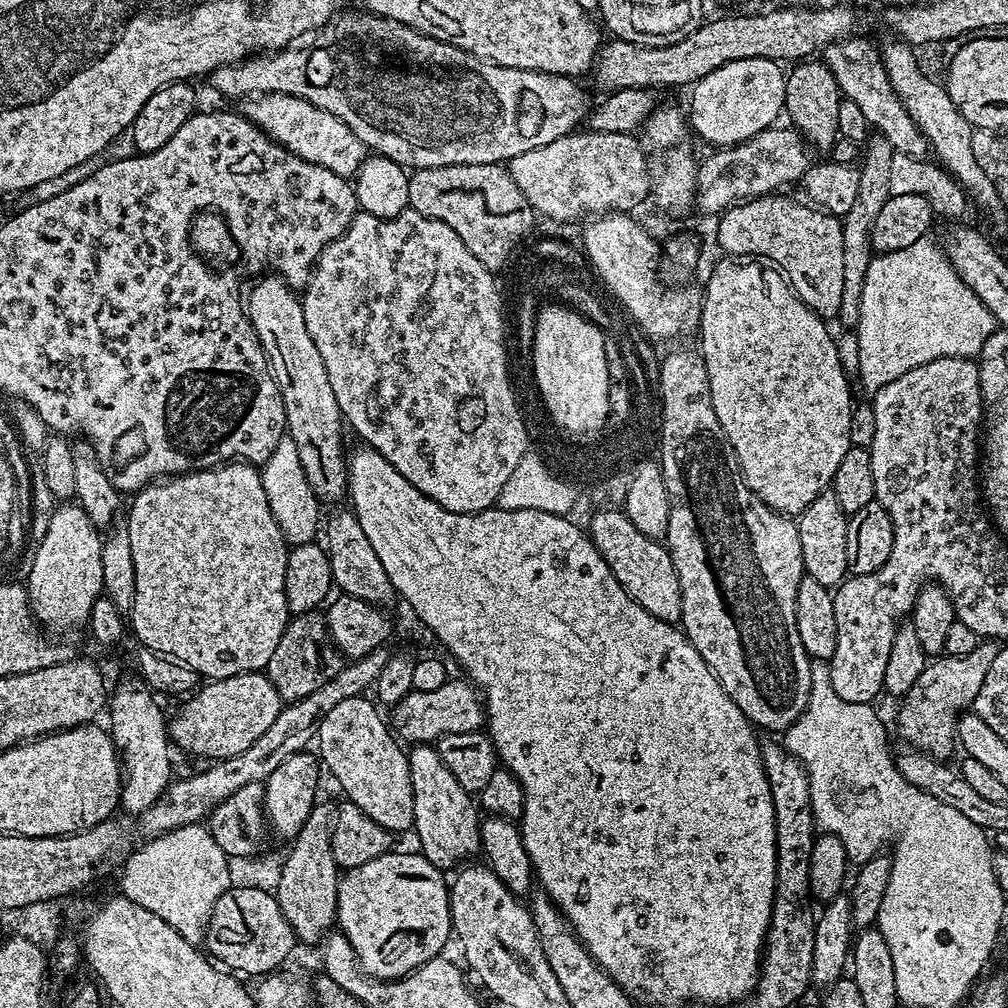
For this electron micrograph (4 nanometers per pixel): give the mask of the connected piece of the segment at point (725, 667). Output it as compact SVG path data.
M699 351L692 352L672 352L668 357L659 361L659 402L660 421L658 423L659 439L658 463L660 469L664 471L664 481L666 490L670 498L670 526L666 537L666 547L668 553L672 555L674 570L678 574L678 582L682 590L682 614L679 623L682 631L688 637L688 641L702 654L704 661L710 666L710 670L722 682L726 694L734 698L738 710L746 714L746 718L757 729L769 728L776 734L783 733L784 729L796 723L798 717L804 713L806 706L810 702L810 666L812 660L806 654L802 646L802 638L798 638L798 626L796 625L796 615L794 614L794 598L798 596L798 582L804 574L804 563L802 562L802 542L798 542L798 530L796 520L776 512L766 502L762 502L748 488L744 480L744 475L740 473L740 466L736 462L736 457L732 454L732 447L729 446L727 438L724 436L722 426L718 422L718 414L714 414L714 406L710 398L710 382L706 374L704 357Z

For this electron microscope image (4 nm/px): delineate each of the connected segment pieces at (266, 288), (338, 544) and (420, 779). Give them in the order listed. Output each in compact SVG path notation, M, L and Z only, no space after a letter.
M264 274L257 280L260 281L249 292L246 292L246 311L252 328L258 334L258 342L268 359L268 369L272 371L272 377L276 380L276 385L280 391L282 406L284 407L286 434L290 438L294 438L294 446L298 446L298 458L302 462L302 470L306 474L306 482L310 486L312 493L316 496L317 501L323 502L325 505L327 505L326 503L336 504L340 499L343 501L348 494L348 460L346 459L346 452L344 456L344 436L340 433L342 430L345 431L346 424L340 414L338 398L334 398L334 389L330 386L330 378L326 378L326 362L322 362L322 354L318 354L318 346L314 346L314 338L310 338L310 330L306 330L306 314L304 313L304 305L301 297L297 295L282 277L275 274Z
M345 510L336 512L332 517L327 517L322 528L322 536L328 539L326 551L330 558L330 570L332 571L332 583L345 596L362 598L366 602L377 606L388 606L398 594L382 567L378 554L374 554L374 546L370 546L370 538L366 538L362 526L358 526L358 518L355 512Z
M432 744L415 745L408 752L408 761L410 786L414 786L414 833L420 839L419 851L434 867L441 870L455 869L471 861L475 857L472 855L481 851L482 821L473 793L467 792L458 784Z

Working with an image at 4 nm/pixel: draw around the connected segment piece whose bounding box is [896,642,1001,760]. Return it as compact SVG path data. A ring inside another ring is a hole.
M982 642L970 654L961 656L941 655L925 665L914 686L902 697L896 724L900 727L900 736L904 744L921 752L929 753L935 759L949 759L953 748L955 750L957 737L957 722L965 710L971 709L978 698L978 690L982 690L982 682L986 682L986 673L994 666L994 658L998 658L1001 645L996 642Z

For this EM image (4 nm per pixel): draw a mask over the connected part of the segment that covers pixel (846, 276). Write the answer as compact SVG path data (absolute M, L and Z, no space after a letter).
M873 133L864 146L862 159L859 165L860 176L858 182L857 197L847 214L842 217L843 244L843 288L842 301L839 307L839 314L836 317L837 323L842 324L846 330L855 329L861 316L862 283L865 282L866 270L869 269L869 262L872 261L873 251L871 245L871 232L874 219L882 210L882 206L888 201L890 194L890 162L894 156L893 147L886 137L880 133Z

